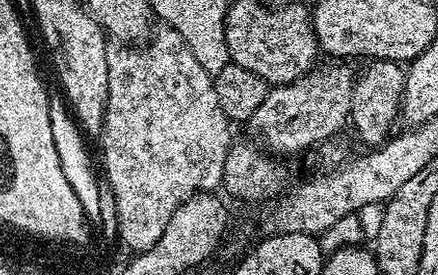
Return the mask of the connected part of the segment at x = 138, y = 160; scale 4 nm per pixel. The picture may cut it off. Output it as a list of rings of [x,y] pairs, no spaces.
[[[161,28],[151,34],[143,47],[108,50],[108,98],[102,130],[104,173],[117,201],[119,240],[136,255],[162,239],[174,211],[178,211],[186,199],[195,193],[215,190],[221,184],[228,149],[234,142],[233,126],[218,103],[213,74],[198,63],[178,31]]]

